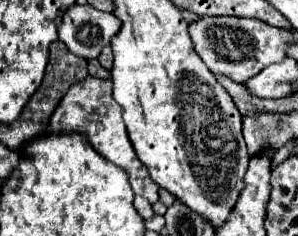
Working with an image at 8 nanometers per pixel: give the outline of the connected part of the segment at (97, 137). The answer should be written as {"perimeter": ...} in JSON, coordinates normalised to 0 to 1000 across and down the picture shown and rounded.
{"perimeter":[[[292,322],[279,347],[238,364],[225,398],[205,415],[191,466],[171,492],[171,525],[158,559],[191,568],[191,559],[245,559],[265,542],[299,576],[299,602],[346,669],[359,669],[366,686],[379,686],[386,703],[413,712],[433,737],[446,814],[493,839],[507,864],[520,864],[534,847],[534,797],[507,771],[493,712],[453,669],[453,636],[426,585],[426,542],[413,525],[406,483],[413,483],[413,458],[372,407],[372,339],[332,339],[332,331]]]}

